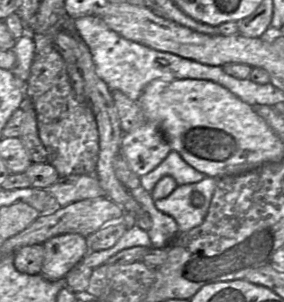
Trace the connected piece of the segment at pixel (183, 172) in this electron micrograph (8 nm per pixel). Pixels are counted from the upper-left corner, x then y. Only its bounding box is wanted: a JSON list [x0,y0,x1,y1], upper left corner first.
[140,150,206,194]

